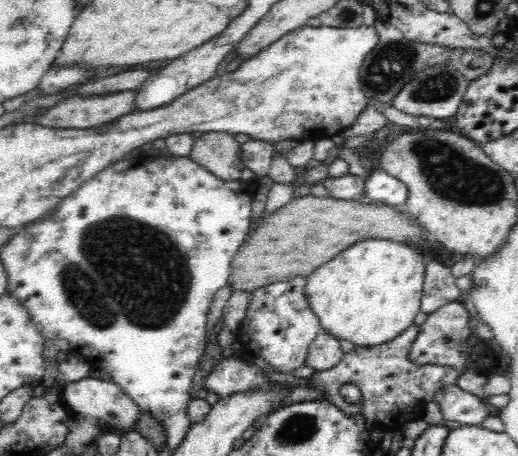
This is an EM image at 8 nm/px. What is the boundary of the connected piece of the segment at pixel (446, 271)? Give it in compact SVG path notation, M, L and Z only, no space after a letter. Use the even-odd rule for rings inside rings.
M429 253L424 257L425 274L423 274L419 311L428 315L447 302L458 300L460 290L455 284L455 277L452 269L449 269L448 263L443 264L438 260L431 260Z

